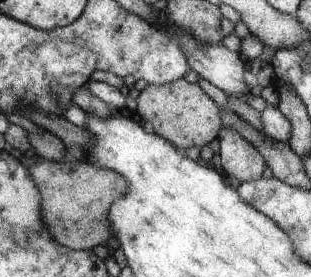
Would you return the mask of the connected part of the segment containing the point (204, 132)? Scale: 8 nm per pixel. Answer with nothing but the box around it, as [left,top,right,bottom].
[136,79,224,150]

